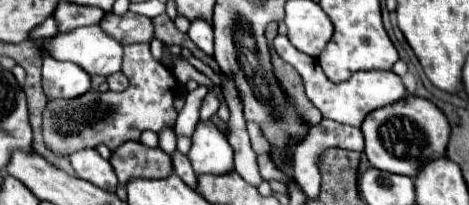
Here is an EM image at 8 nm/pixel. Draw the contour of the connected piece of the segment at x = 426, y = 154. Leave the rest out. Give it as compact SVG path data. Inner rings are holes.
M407 95L405 101L397 101L397 105L387 105L383 109L375 109L375 113L369 113L361 125L363 135L365 135L365 155L371 161L375 169L381 171L391 171L397 175L407 175L415 177L429 161L435 161L439 157L445 157L447 153L447 141L451 135L451 127L443 111L433 105L431 101L415 95Z

